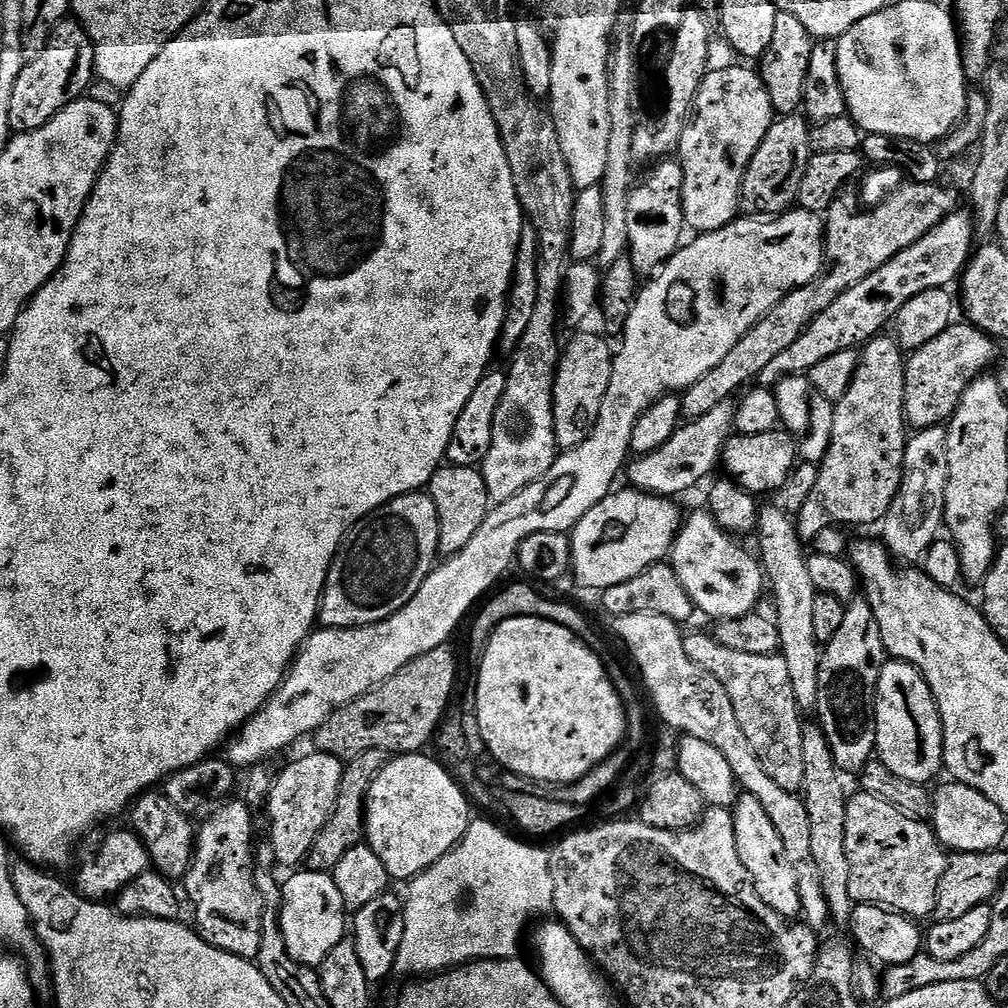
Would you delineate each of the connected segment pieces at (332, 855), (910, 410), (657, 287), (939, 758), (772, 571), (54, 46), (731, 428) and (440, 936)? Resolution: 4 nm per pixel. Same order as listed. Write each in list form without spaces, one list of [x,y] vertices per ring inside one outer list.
[[[366,750],[366,754],[355,756],[353,760],[347,761],[341,778],[341,788],[338,790],[337,804],[307,857],[306,864],[311,871],[331,873],[332,869],[338,866],[338,862],[342,862],[346,850],[350,850],[365,839],[364,805],[368,798],[368,791],[374,778],[383,770],[389,759],[389,753],[382,750]]]
[[[954,322],[938,338],[930,338],[926,346],[915,349],[907,357],[904,365],[904,415],[913,429],[923,430],[934,428],[951,421],[956,407],[964,398],[964,392],[972,385],[972,381],[979,380],[981,376],[989,371],[988,367],[996,360],[997,341],[986,333],[975,328],[967,322]]]
[[[797,207],[795,210],[789,210],[780,213],[775,218],[737,218],[728,224],[722,230],[714,230],[713,232],[705,232],[695,237],[696,241],[693,244],[685,243],[679,248],[676,253],[664,263],[664,267],[659,269],[651,277],[652,280],[648,285],[641,287],[637,293],[636,302],[630,314],[630,318],[624,324],[624,331],[621,335],[622,344],[617,352],[613,355],[611,378],[609,389],[606,398],[602,400],[602,409],[599,414],[598,422],[595,424],[591,436],[586,442],[582,442],[578,447],[567,449],[565,452],[559,453],[554,462],[554,466],[547,471],[542,479],[536,480],[528,487],[524,487],[514,498],[508,499],[502,504],[496,504],[486,515],[485,520],[482,522],[478,532],[474,538],[468,542],[467,546],[462,549],[455,556],[449,557],[452,561],[452,578],[468,592],[474,594],[479,600],[482,600],[488,593],[493,591],[498,585],[498,580],[509,570],[510,566],[513,567],[515,563],[517,550],[530,534],[536,533],[556,533],[563,532],[569,533],[575,525],[585,516],[589,510],[592,510],[604,497],[613,491],[615,487],[614,482],[620,472],[625,469],[629,461],[631,450],[630,444],[632,440],[632,432],[634,426],[640,417],[655,403],[660,397],[679,393],[681,390],[694,386],[694,382],[698,382],[698,378],[702,378],[706,374],[710,374],[710,370],[714,370],[714,366],[718,366],[722,362],[722,358],[726,358],[726,354],[730,354],[730,350],[734,350],[734,346],[757,322],[770,311],[770,309],[782,302],[793,292],[796,288],[806,287],[812,280],[815,280],[820,275],[822,269],[825,267],[824,263],[824,249],[826,247],[824,242],[824,225],[825,221],[821,219],[815,212],[807,212],[802,207]]]
[[[889,659],[880,671],[876,687],[875,755],[898,778],[927,785],[944,768],[944,727],[930,686],[912,664]]]
[[[776,506],[763,507],[759,511],[756,534],[761,537],[760,552],[758,551],[761,565],[776,598],[774,619],[779,630],[780,654],[788,666],[795,702],[800,711],[813,711],[818,706],[818,670],[822,648],[814,634],[813,609],[818,593],[808,571],[806,552],[802,550],[804,544],[793,517]]]
[[[72,18],[61,20],[53,30],[48,45],[27,61],[18,76],[10,103],[11,131],[16,134],[33,132],[50,122],[50,118],[54,118],[54,114],[58,114],[73,99],[72,79],[76,72],[84,80],[93,79],[95,67],[94,46],[84,25]]]
[[[728,397],[718,402],[709,414],[678,427],[659,450],[635,459],[627,467],[626,476],[628,474],[632,480],[631,485],[646,493],[669,498],[679,497],[678,494],[696,487],[715,466],[719,465],[724,444],[735,431],[738,408],[737,399]]]
[[[473,819],[467,828],[463,839],[455,845],[447,854],[443,855],[432,867],[428,867],[422,874],[418,875],[407,885],[408,894],[404,896],[404,936],[397,952],[393,971],[398,975],[412,976],[408,978],[422,978],[433,976],[451,971],[457,967],[463,967],[468,963],[475,963],[478,960],[509,960],[515,959],[519,955],[520,942],[528,920],[540,916],[547,911],[550,912],[555,904],[554,900],[554,882],[553,874],[550,870],[549,858],[551,853],[546,849],[538,846],[526,844],[516,840],[500,827],[488,820]]]

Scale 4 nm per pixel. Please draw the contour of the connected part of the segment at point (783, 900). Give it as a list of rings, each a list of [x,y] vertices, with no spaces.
[[[745,792],[739,795],[732,813],[735,818],[738,856],[746,867],[748,879],[754,886],[755,892],[762,898],[762,902],[766,902],[779,916],[787,920],[797,919],[803,911],[800,894],[802,881],[798,876],[800,872],[796,862],[789,858],[774,822],[758,798]]]

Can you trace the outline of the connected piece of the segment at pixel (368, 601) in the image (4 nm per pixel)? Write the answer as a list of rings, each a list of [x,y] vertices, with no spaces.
[[[427,491],[408,492],[405,496],[394,498],[389,504],[384,504],[382,507],[377,508],[376,511],[370,513],[367,518],[359,520],[359,522],[350,529],[348,535],[344,537],[344,541],[340,544],[340,550],[337,552],[336,557],[332,560],[331,566],[328,568],[328,577],[324,583],[324,595],[320,598],[319,623],[323,625],[324,628],[358,628],[370,626],[372,623],[380,623],[398,614],[410,604],[411,600],[418,592],[419,587],[426,582],[427,576],[437,567],[438,558],[432,554],[432,548],[438,552],[440,551],[439,514],[434,501]]]

